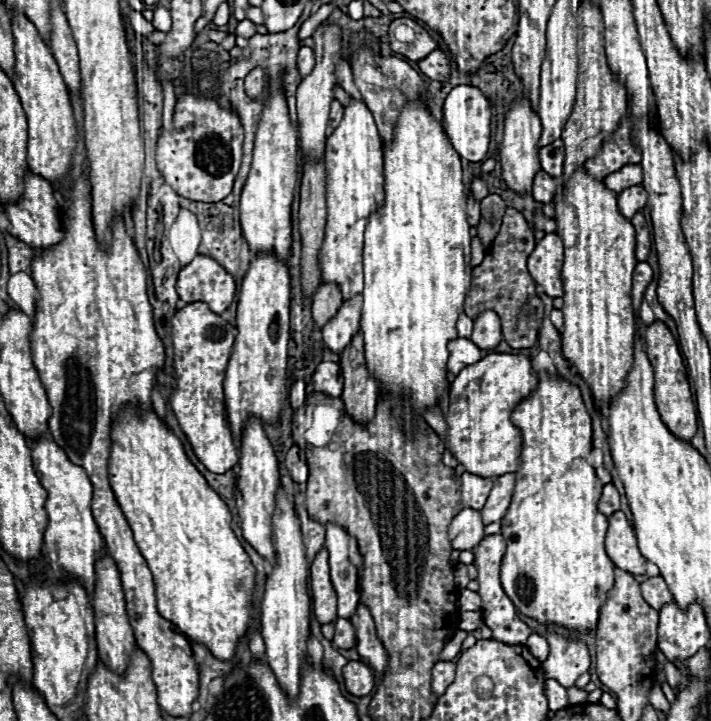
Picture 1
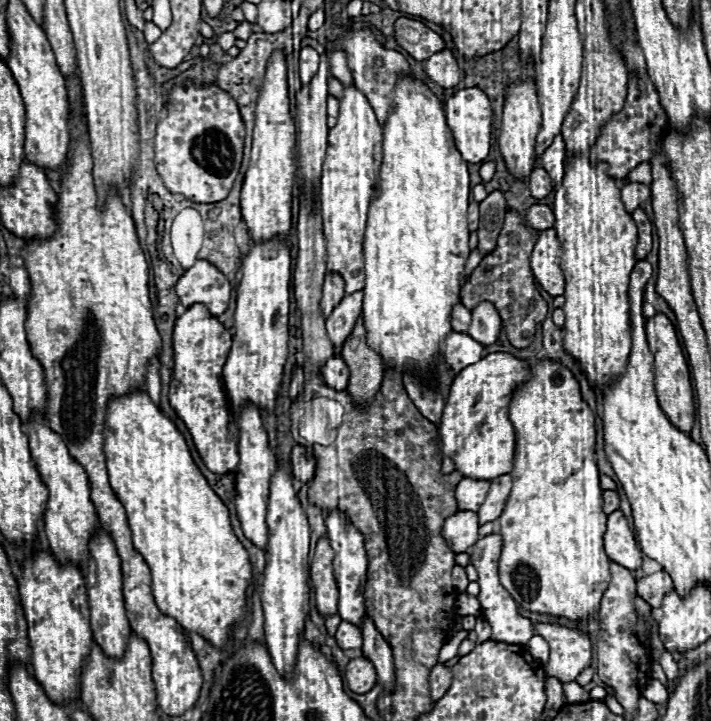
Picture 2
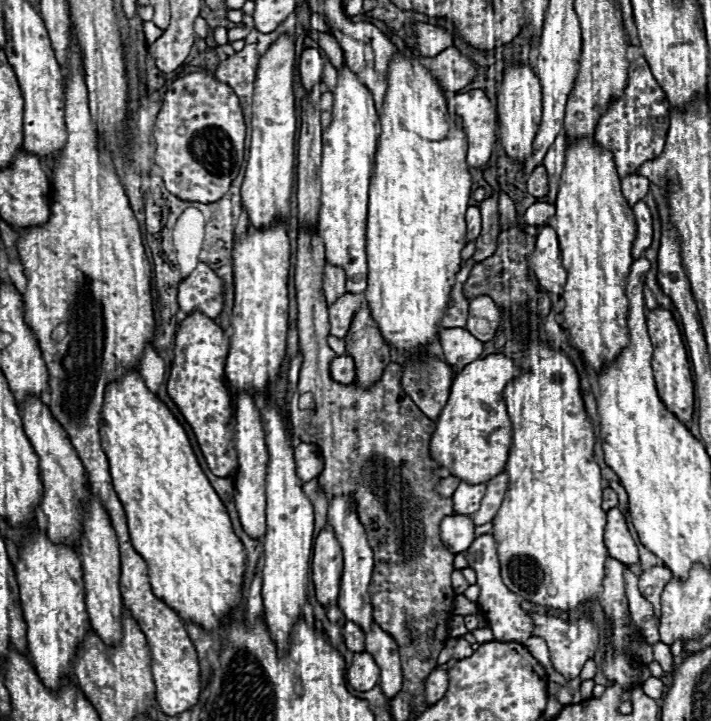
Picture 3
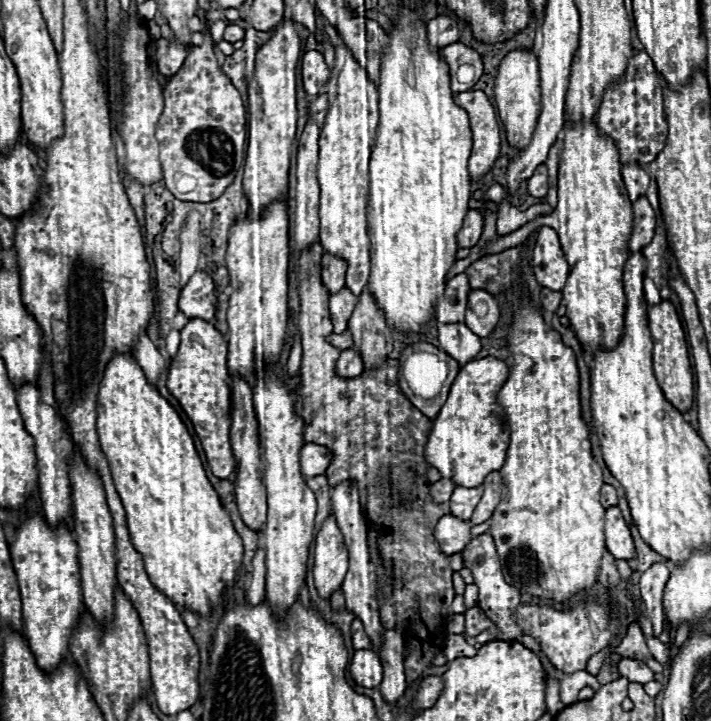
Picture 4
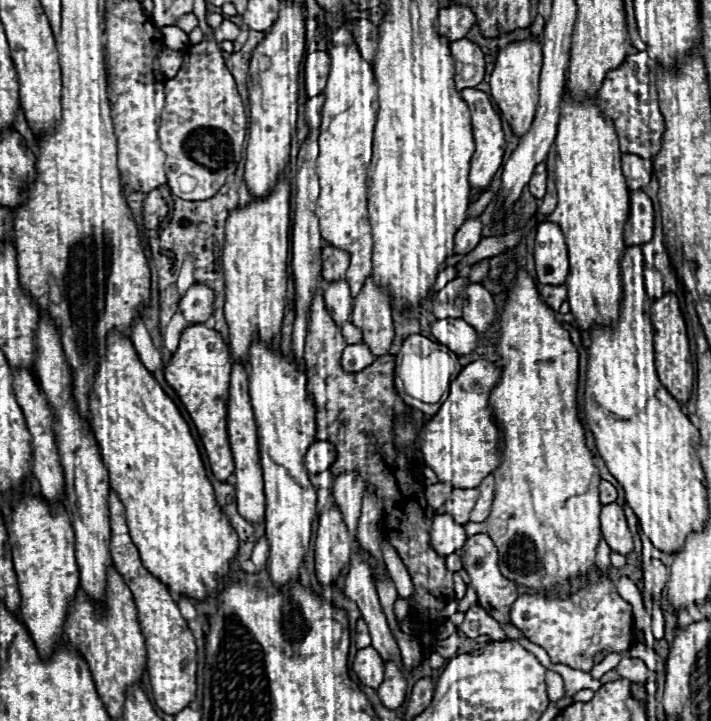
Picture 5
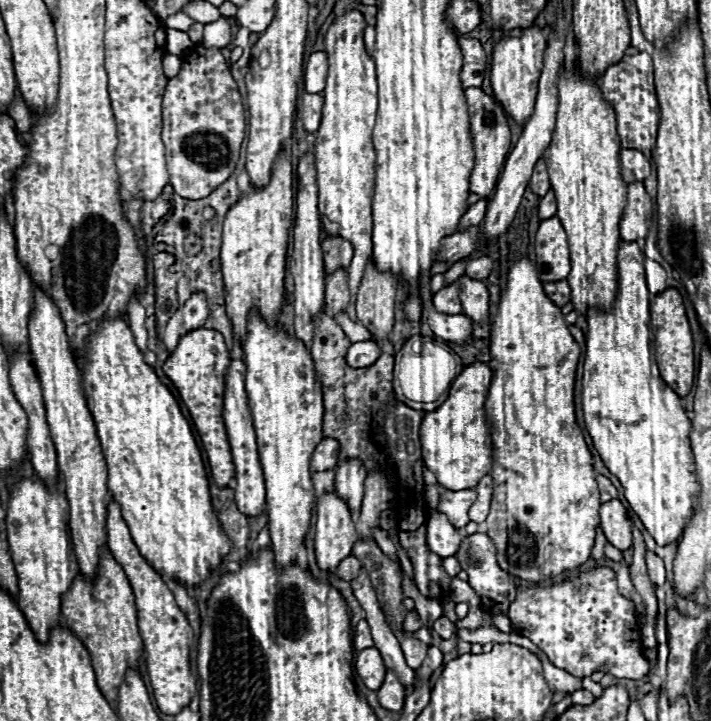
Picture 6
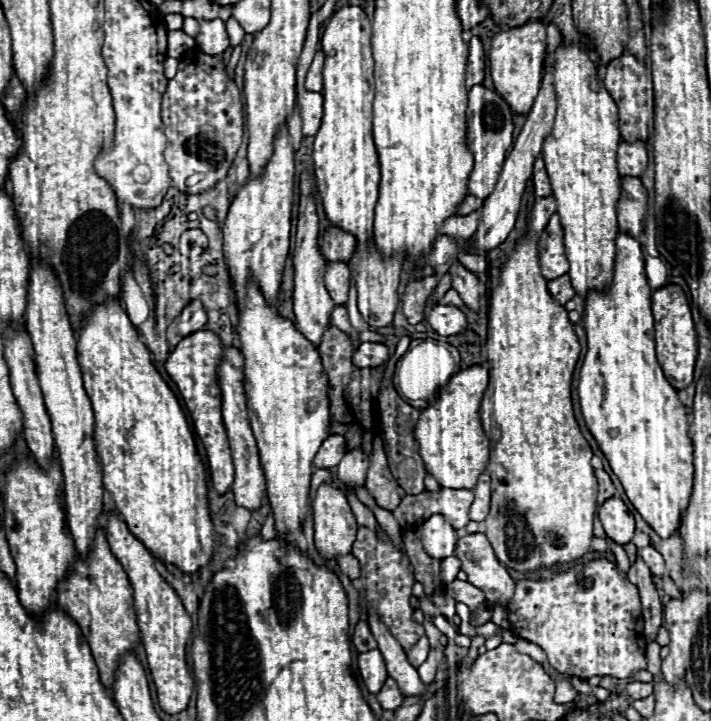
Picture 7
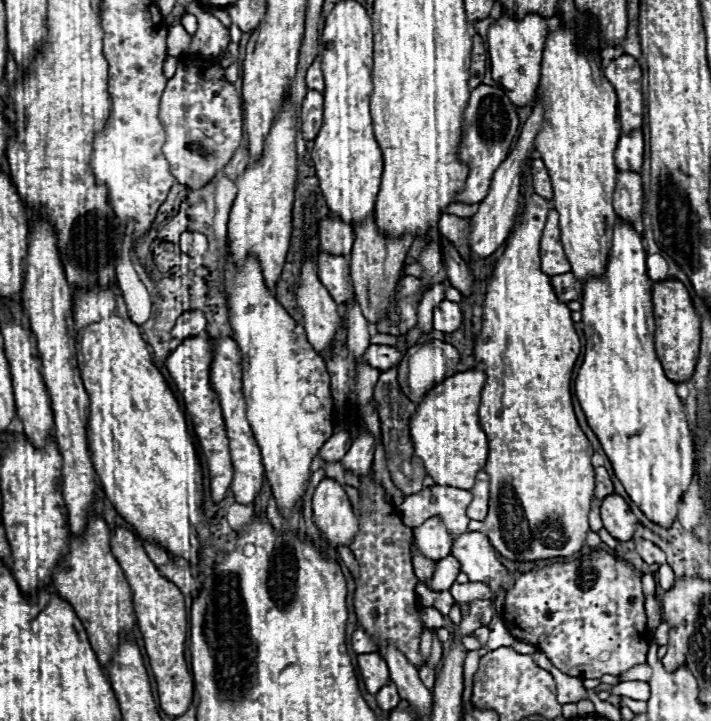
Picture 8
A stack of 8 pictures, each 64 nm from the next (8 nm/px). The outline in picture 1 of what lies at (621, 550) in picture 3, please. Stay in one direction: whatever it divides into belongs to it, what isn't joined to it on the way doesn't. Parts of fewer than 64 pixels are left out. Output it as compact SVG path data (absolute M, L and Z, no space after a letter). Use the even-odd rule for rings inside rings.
M624 512L608 516L606 552L610 560L620 566L620 570L628 570L630 574L646 574L646 558L638 550L634 530Z

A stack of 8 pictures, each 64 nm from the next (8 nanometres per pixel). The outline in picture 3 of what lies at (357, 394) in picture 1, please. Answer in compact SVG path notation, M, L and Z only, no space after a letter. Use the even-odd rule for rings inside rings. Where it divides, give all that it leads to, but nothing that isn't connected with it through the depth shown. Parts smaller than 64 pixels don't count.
M366 300L354 314L346 334L346 354L350 354L356 362L358 386L372 386L372 382L380 378L384 366L390 362L390 346L386 344L376 320L372 318Z

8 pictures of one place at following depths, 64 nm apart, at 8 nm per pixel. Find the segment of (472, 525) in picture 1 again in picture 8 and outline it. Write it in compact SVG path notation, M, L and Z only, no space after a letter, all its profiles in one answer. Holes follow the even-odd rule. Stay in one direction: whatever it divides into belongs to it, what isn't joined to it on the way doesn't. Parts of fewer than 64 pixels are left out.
M428 518L428 522L414 528L414 542L422 556L430 560L440 560L450 554L452 534L444 530L444 524L440 522L440 518Z

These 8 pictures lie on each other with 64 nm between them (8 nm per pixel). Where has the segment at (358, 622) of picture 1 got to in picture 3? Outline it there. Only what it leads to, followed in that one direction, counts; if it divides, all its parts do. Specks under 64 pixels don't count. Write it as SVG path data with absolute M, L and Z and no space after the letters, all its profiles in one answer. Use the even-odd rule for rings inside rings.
M372 626L372 630L366 634L366 652L374 656L376 664L380 666L380 688L386 694L386 698L394 698L402 690L402 666L400 666L400 652L396 640L384 632L380 626Z

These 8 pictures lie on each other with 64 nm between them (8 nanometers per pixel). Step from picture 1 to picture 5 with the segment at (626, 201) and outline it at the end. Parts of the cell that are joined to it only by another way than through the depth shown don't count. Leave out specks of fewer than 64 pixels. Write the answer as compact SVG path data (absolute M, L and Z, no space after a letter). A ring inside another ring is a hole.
M622 154L622 170L630 190L646 188L650 182L650 170L646 170L644 160L636 154Z

